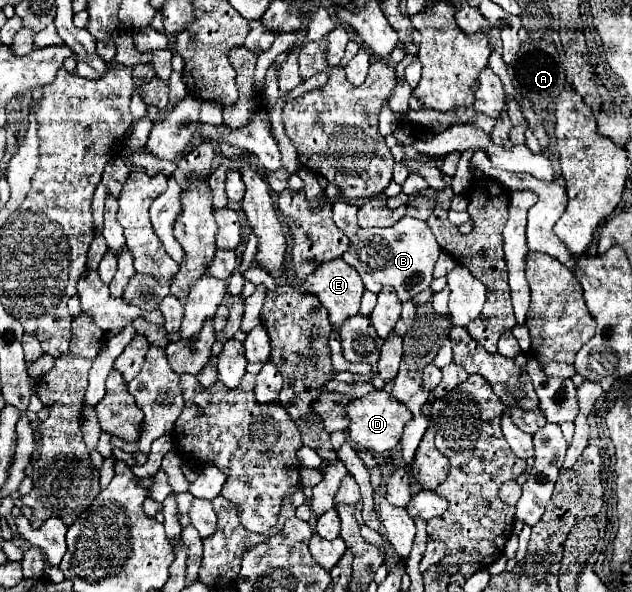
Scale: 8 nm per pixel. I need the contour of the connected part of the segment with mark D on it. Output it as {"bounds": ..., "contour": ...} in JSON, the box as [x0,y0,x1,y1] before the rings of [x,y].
{"bounds":[347,390,411,452],"contour":[[[377,390],[373,394],[369,394],[369,396],[355,398],[353,402],[347,404],[347,414],[351,418],[351,422],[349,422],[349,438],[357,446],[363,446],[365,450],[373,450],[373,452],[393,450],[401,440],[403,428],[407,426],[407,422],[411,422],[409,408],[405,404],[401,404],[399,400],[395,400],[385,390]]]}

